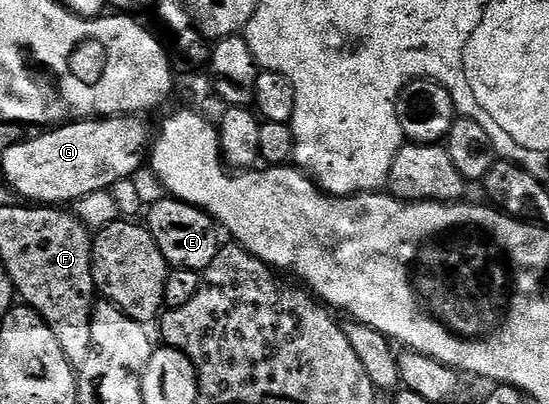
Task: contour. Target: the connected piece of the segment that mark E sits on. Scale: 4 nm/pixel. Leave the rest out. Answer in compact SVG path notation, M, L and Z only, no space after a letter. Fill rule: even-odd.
M174 198L152 204L146 212L145 227L171 268L188 268L202 273L209 262L217 258L221 247L221 229L209 213Z

